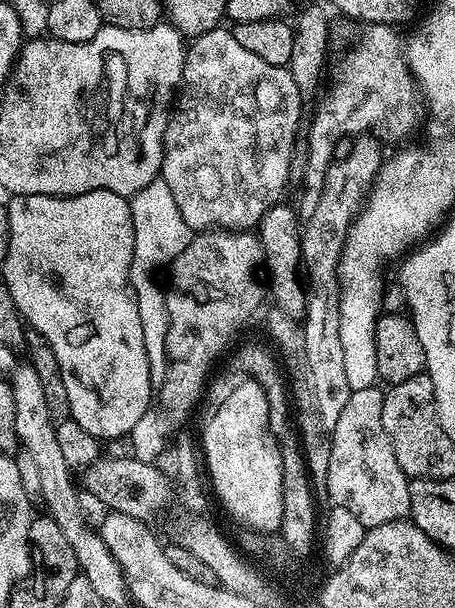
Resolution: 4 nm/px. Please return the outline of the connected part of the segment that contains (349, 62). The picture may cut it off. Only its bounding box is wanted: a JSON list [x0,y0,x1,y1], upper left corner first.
[299,23,423,221]

